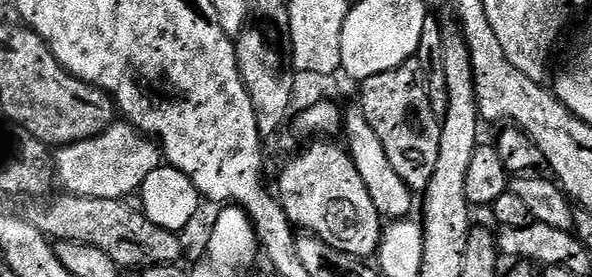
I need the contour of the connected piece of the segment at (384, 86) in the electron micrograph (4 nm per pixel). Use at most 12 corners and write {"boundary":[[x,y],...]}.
{"boundary":[[410,60],[362,81],[359,105],[391,168],[424,192],[441,118]]}

